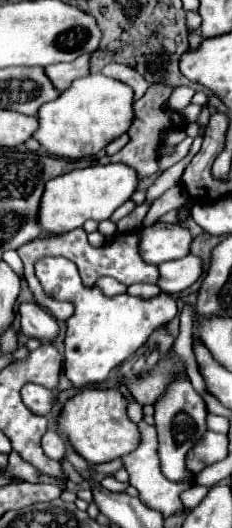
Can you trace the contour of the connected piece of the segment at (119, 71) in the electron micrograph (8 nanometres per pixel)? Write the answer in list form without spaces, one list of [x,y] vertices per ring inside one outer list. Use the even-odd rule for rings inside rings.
[[[111,62],[111,64],[107,64],[101,72],[103,72],[105,76],[111,76],[111,78],[115,78],[115,80],[125,82],[127,86],[131,86],[131,88],[133,88],[133,100],[139,100],[139,98],[145,94],[145,90],[149,88],[149,84],[145,82],[145,78],[143,78],[137,70],[125,66],[125,64]]]

